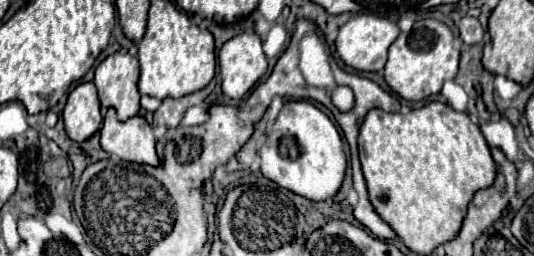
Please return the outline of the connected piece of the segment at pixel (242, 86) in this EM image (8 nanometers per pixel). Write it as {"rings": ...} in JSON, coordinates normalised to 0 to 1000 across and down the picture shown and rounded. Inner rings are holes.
{"rings":[[[455,125],[410,195],[410,281],[418,367],[451,391],[500,281],[500,227],[481,133]]]}

